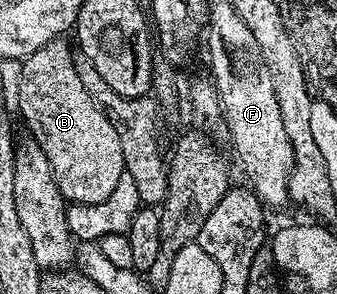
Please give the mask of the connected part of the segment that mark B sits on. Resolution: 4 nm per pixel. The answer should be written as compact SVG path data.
M58 39L39 47L39 51L35 51L30 57L24 58L19 65L21 78L17 81L17 105L21 108L21 117L25 120L26 127L29 128L26 129L28 136L34 137L39 143L43 155L47 155L47 163L51 163L55 183L59 183L59 191L65 196L66 202L74 205L90 205L91 203L103 203L103 199L107 199L107 195L111 195L111 191L115 191L115 186L119 184L119 179L125 174L125 164L123 163L123 147L119 143L119 135L112 123L107 119L105 112L97 108L96 103L93 101L93 96L87 91L87 87L83 87L83 83L75 71L74 56L74 50L69 50L69 45L65 42L65 39Z

